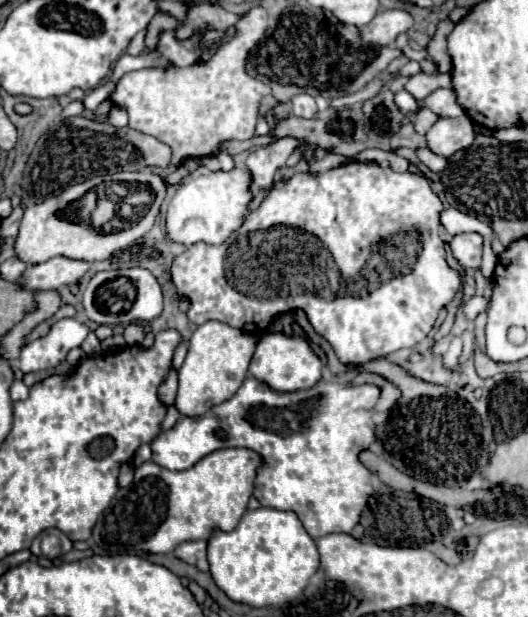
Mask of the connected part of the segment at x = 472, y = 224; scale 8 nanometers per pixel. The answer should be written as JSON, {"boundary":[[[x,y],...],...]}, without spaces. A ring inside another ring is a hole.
{"boundary":[[[450,206],[448,210],[444,210],[444,212],[442,212],[440,222],[444,224],[444,228],[446,228],[450,234],[462,234],[462,232],[480,232],[480,234],[484,236],[486,244],[490,244],[490,234],[492,234],[492,230],[490,230],[490,228],[488,228],[484,222],[480,222],[478,218],[468,216],[468,214],[460,212],[460,210],[458,210],[458,208],[454,208],[454,206]]]}

